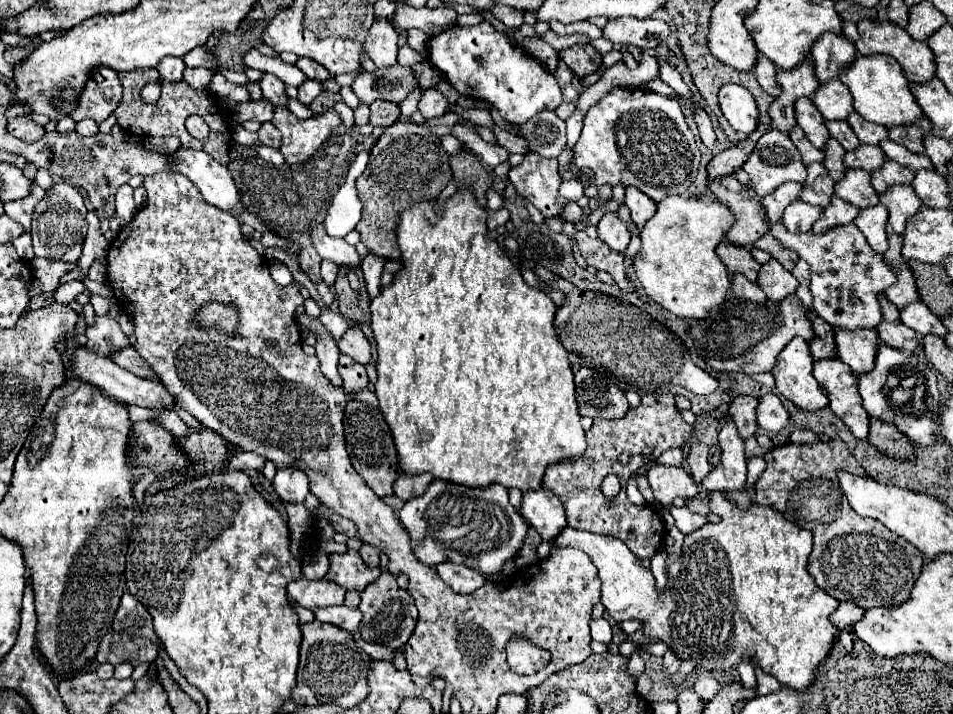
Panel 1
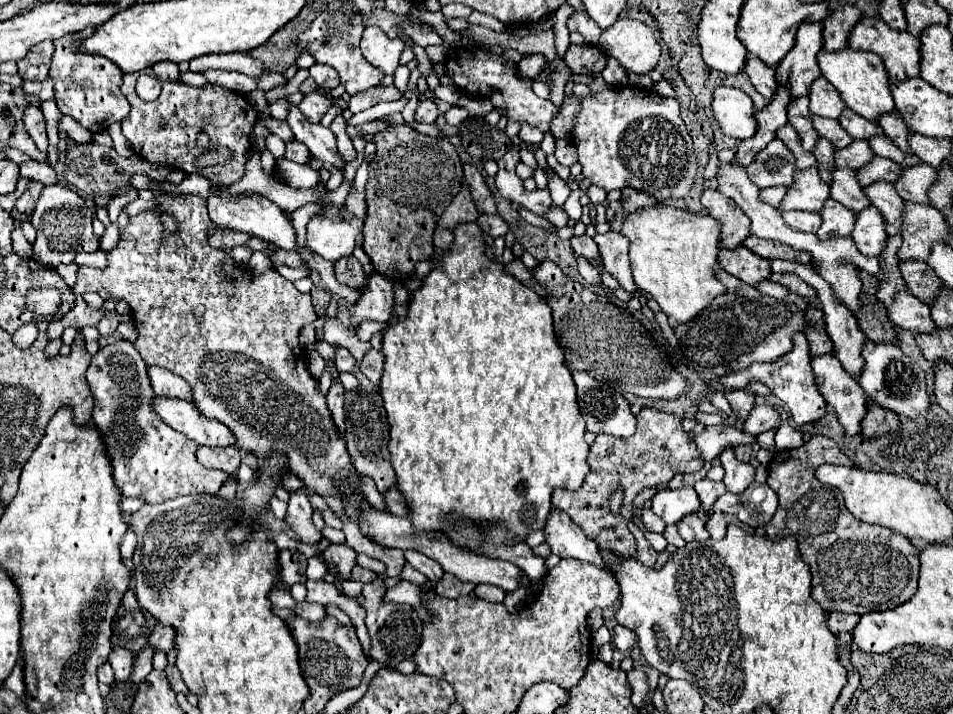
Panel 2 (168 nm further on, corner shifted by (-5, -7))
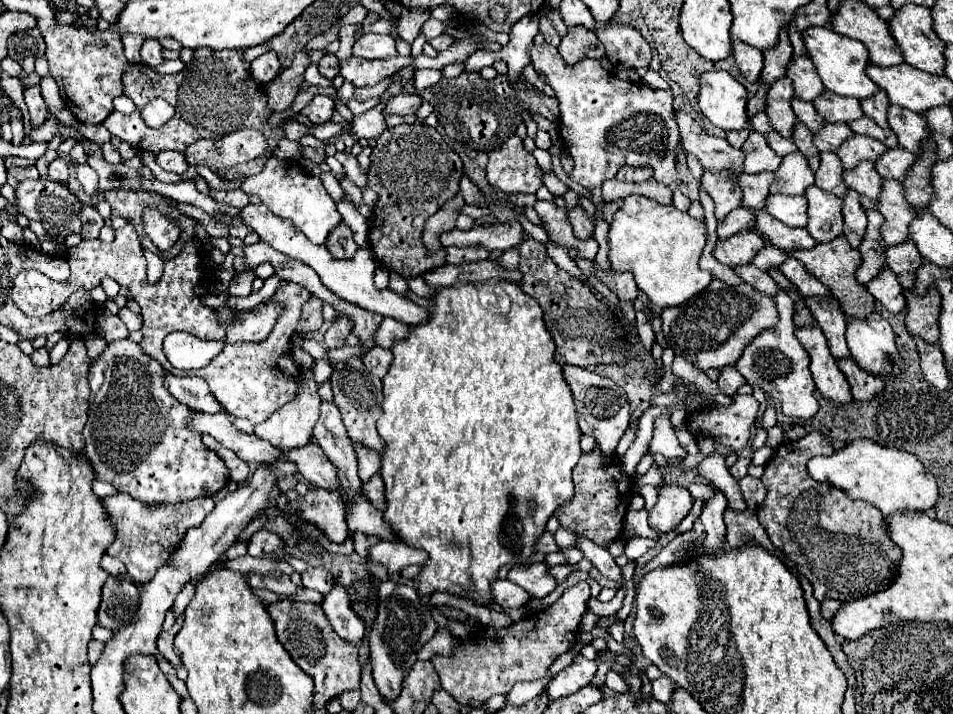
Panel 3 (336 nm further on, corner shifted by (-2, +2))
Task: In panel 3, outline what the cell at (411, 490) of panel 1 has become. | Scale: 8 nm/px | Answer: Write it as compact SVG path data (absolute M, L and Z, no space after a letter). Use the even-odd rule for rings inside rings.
M375 473L367 483L361 485L363 493L367 493L367 497L371 497L371 503L377 509L387 509L387 501L385 501L385 483L381 479L381 473Z

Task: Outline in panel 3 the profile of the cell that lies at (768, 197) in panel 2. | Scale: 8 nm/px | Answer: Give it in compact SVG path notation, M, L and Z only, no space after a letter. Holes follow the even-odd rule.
M757 173L757 175L747 175L739 179L739 185L743 189L743 205L751 209L761 209L769 195L769 185L775 179L775 173Z

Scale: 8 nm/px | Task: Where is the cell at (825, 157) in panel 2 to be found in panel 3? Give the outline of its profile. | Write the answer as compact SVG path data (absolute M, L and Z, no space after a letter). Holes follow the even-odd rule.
M797 123L795 129L793 129L793 143L799 147L799 151L807 157L809 165L813 171L819 169L819 151L817 147L813 145L813 133L807 129L807 125L803 123Z

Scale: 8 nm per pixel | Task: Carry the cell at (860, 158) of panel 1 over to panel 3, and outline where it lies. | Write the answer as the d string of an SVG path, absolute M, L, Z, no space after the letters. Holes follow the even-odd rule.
M827 123L825 129L815 133L815 147L821 153L835 153L849 137L853 137L853 131L847 123Z

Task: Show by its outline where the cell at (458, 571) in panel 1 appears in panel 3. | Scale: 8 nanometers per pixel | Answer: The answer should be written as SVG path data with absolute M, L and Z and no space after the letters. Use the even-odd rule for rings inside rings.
M495 579L491 583L491 597L503 609L507 609L507 607L523 607L529 601L529 593L523 591L521 587L517 587L515 583L507 581L507 579Z

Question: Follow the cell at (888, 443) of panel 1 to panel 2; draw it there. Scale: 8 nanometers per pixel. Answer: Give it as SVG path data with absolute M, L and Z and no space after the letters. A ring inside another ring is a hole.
M876 402L866 404L866 416L862 420L862 436L864 438L874 438L880 434L886 434L890 430L896 430L900 420L898 416L894 416L890 410L882 410L880 406L876 406Z

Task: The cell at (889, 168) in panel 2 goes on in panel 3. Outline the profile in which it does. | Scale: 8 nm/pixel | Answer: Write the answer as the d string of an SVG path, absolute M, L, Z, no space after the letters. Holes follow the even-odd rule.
M853 135L851 141L845 141L841 145L837 155L845 171L849 171L849 169L855 169L861 161L877 161L885 151L887 147L877 139L871 139L867 135Z

